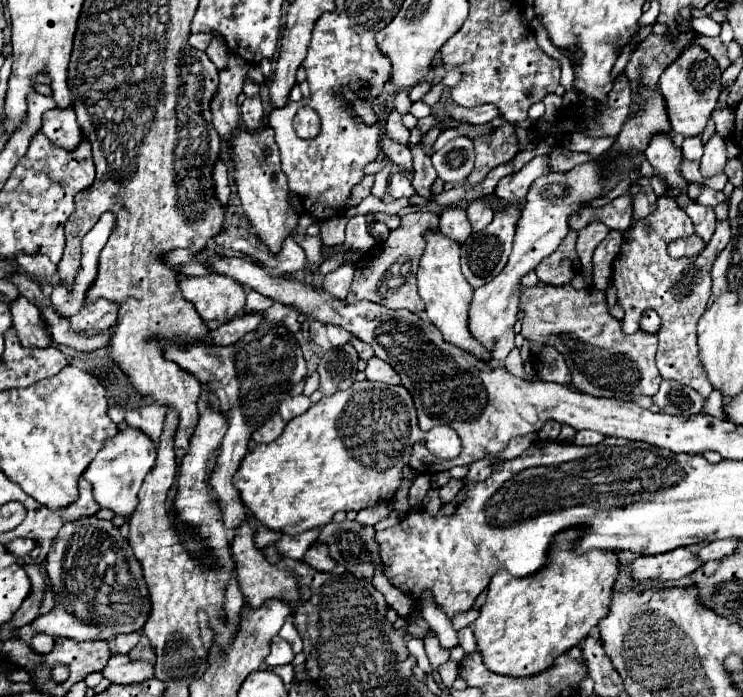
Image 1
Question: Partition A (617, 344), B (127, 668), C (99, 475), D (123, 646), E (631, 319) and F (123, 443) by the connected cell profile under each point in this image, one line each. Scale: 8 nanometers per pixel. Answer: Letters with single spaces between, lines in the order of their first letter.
A
B
C F
D
E

